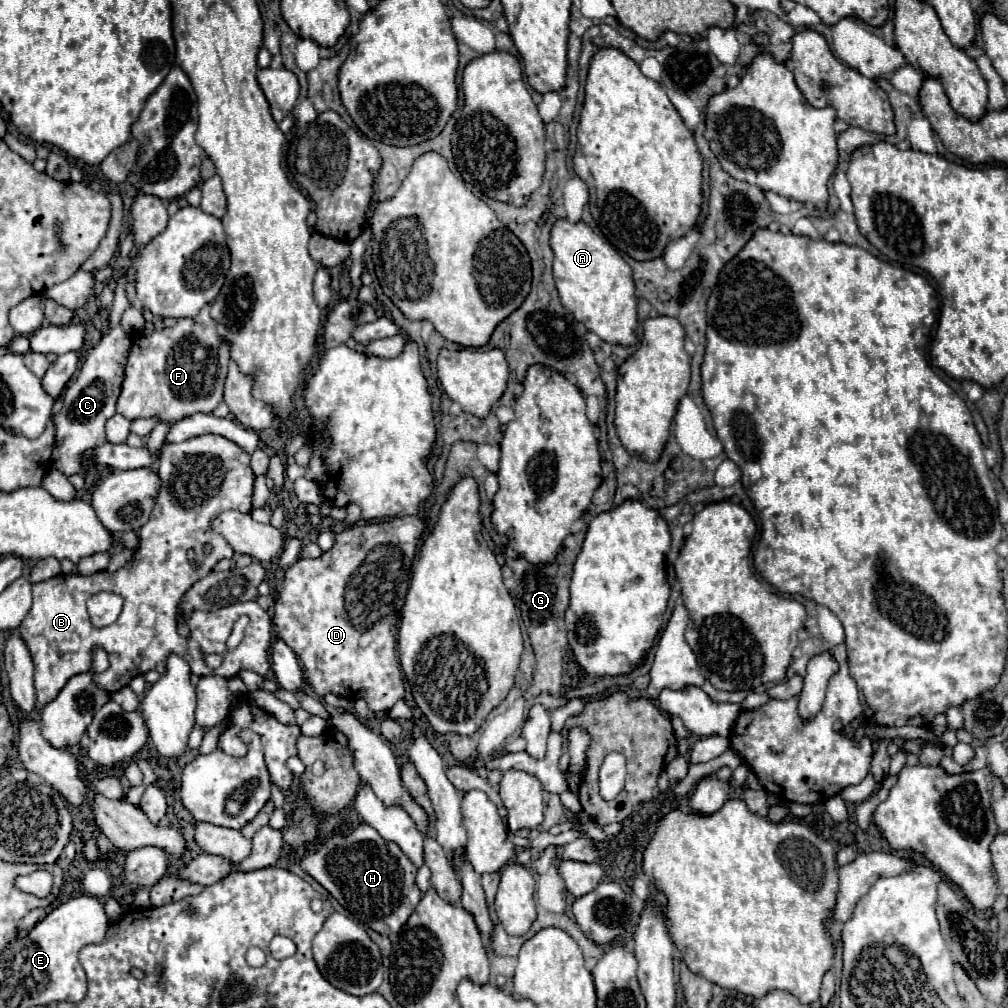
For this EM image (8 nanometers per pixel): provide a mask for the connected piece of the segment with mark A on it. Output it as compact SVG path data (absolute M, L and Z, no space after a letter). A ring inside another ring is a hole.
M558 220L552 228L550 244L554 250L554 278L562 304L572 312L572 316L582 322L590 332L598 334L604 342L634 346L638 336L638 298L632 280L632 268L620 252L606 238L584 222L572 224L568 220Z

